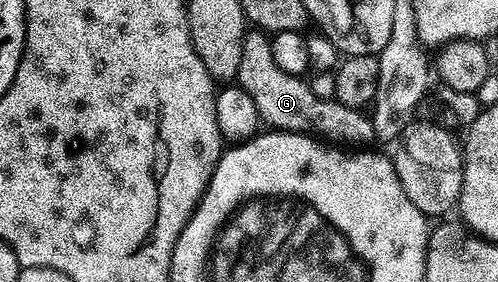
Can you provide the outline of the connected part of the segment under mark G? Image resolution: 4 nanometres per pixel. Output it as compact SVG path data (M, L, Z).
M256 28L248 29L241 44L241 68L237 84L249 92L264 127L275 132L309 134L347 148L359 148L362 142L376 141L371 119L363 110L349 108L331 96L318 98L303 81L300 75L281 72L281 68L277 68L273 61L271 40L266 33Z

